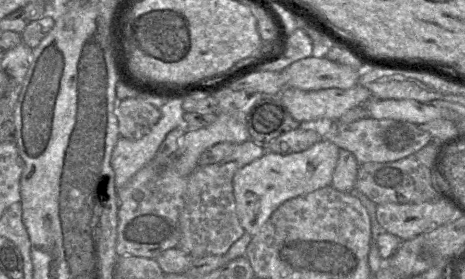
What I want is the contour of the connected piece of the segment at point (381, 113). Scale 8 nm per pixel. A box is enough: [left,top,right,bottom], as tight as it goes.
[367,100,442,125]

